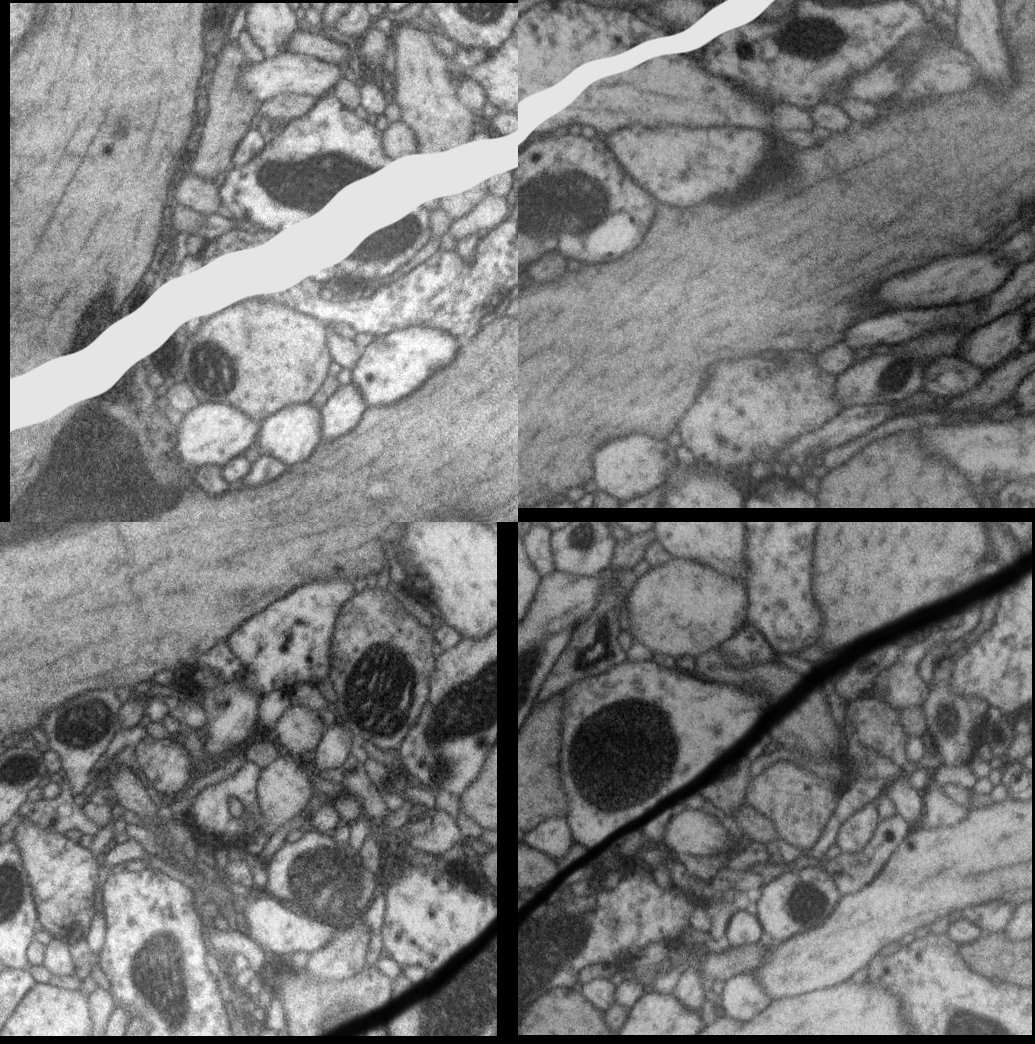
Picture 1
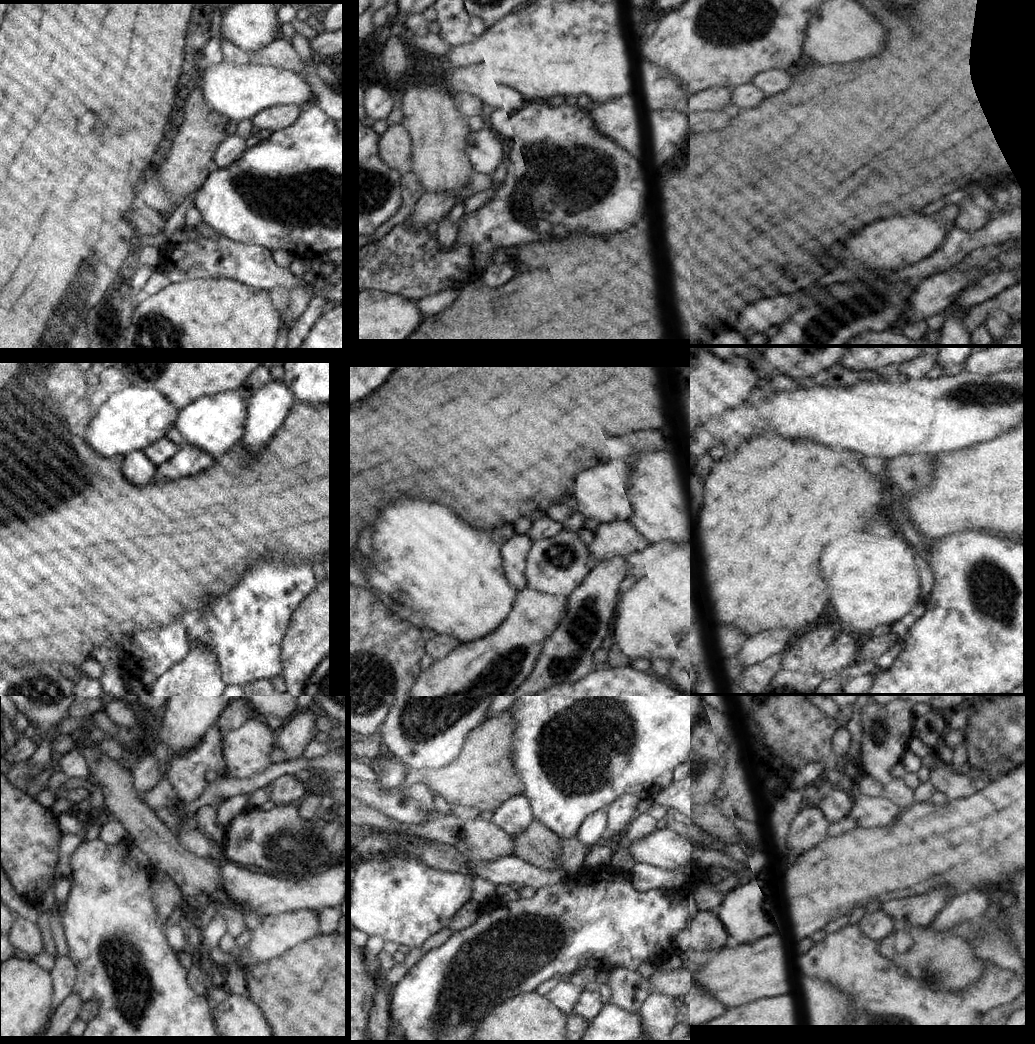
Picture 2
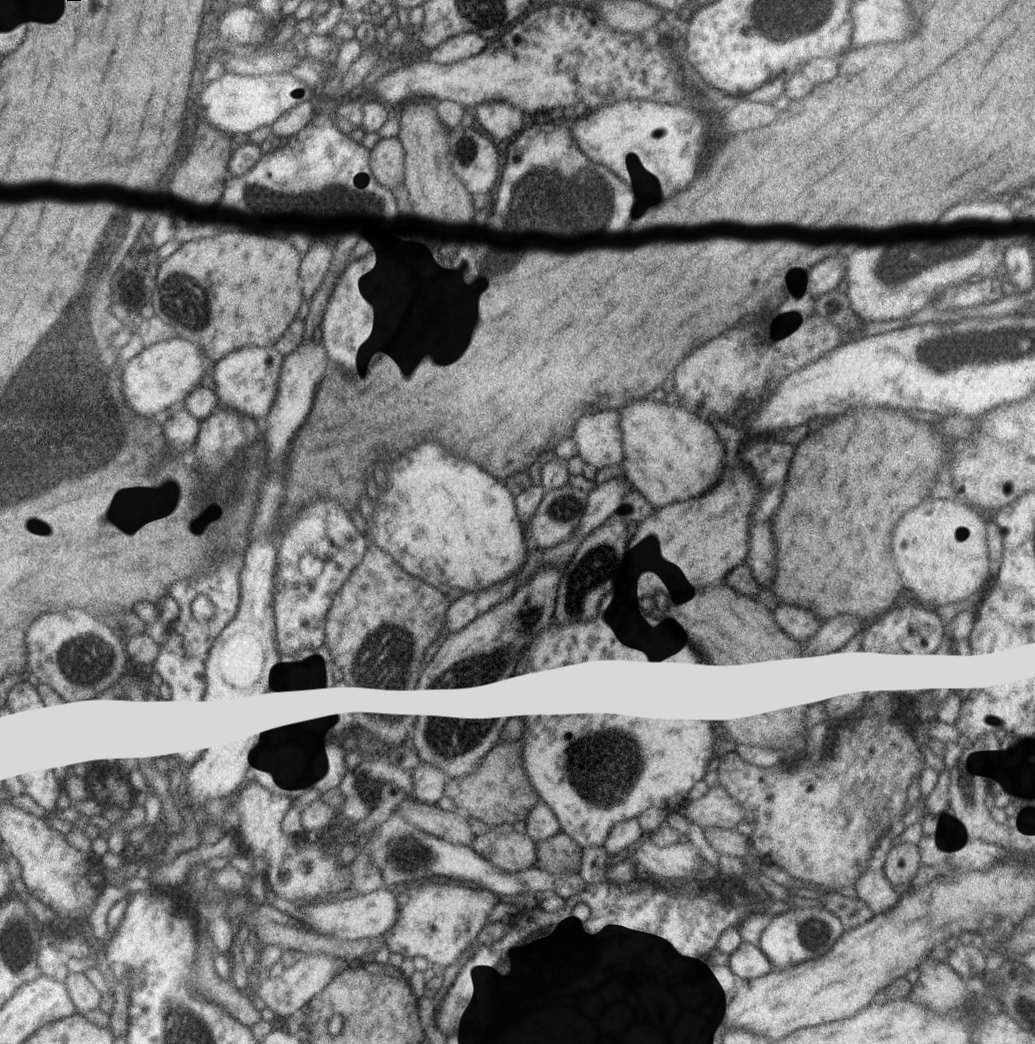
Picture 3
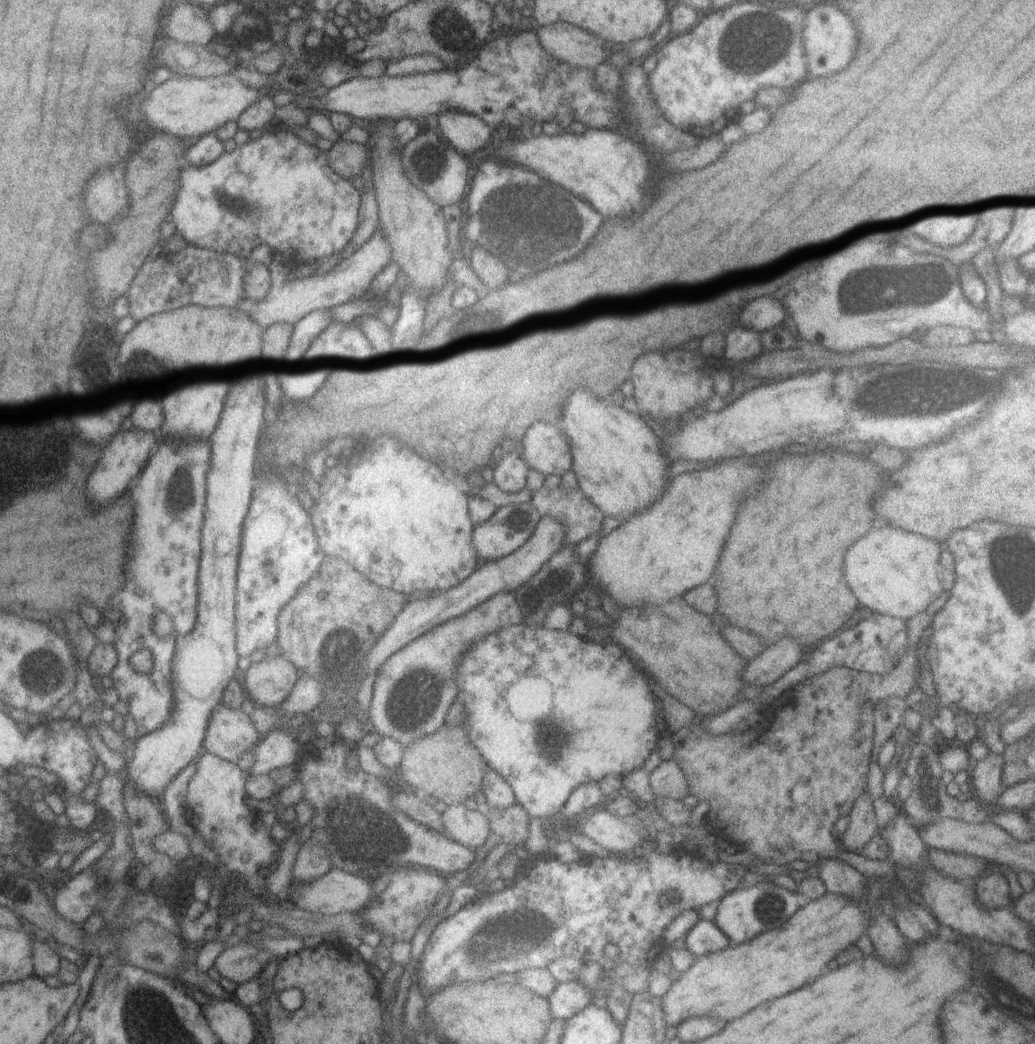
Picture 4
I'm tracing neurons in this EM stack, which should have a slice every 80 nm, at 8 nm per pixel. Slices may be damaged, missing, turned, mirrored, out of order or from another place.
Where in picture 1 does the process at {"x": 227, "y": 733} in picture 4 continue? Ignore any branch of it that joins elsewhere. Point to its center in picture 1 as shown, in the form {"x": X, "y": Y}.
{"x": 284, "y": 789}

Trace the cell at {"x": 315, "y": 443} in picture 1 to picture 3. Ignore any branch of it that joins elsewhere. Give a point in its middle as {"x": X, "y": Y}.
{"x": 249, "y": 380}

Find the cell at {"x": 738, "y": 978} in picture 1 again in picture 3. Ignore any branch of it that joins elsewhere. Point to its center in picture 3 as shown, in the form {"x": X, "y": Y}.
{"x": 739, "y": 1043}

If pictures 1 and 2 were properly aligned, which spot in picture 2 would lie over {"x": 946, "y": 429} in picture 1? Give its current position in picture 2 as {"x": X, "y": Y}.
{"x": 851, "y": 402}

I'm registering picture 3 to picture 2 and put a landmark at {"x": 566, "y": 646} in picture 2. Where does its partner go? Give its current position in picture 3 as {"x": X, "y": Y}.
{"x": 580, "y": 595}

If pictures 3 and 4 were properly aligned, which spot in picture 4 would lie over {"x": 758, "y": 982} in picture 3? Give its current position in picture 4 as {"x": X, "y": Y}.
{"x": 715, "y": 958}

